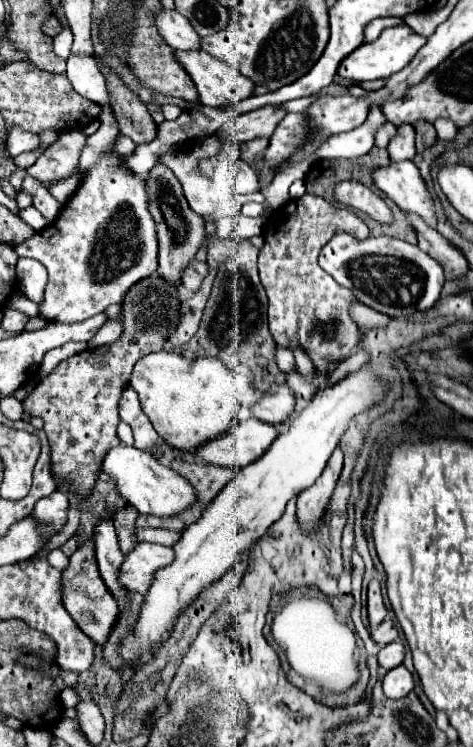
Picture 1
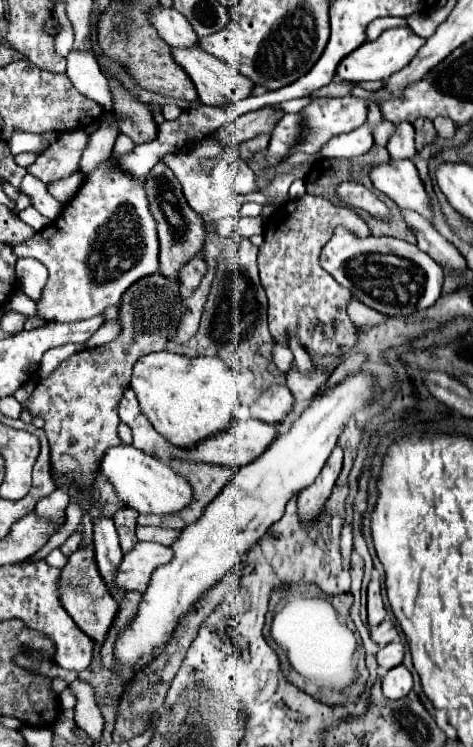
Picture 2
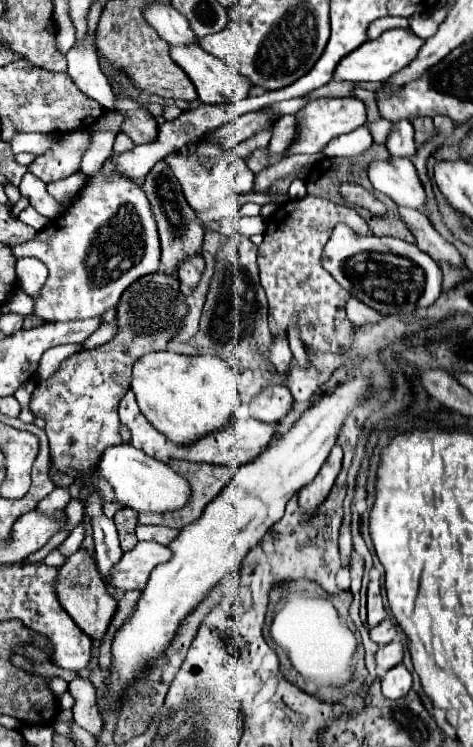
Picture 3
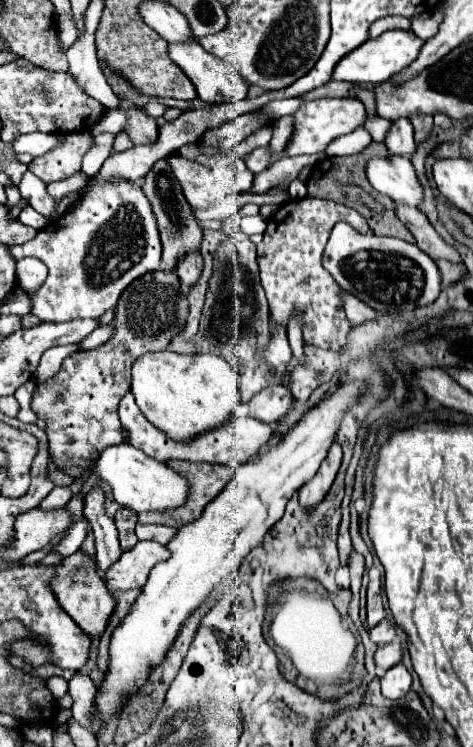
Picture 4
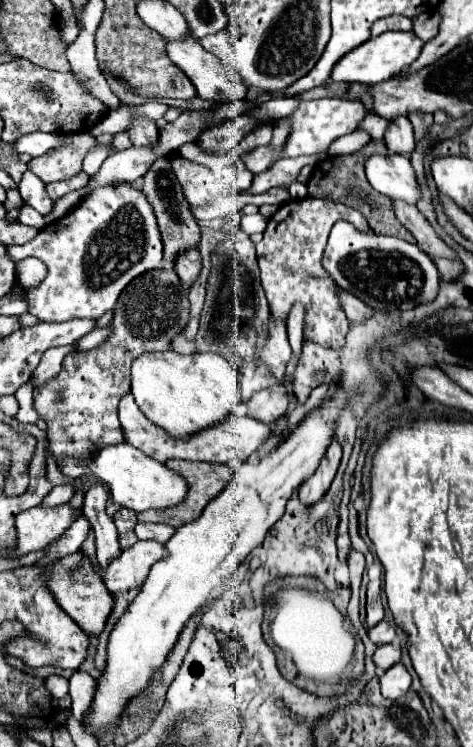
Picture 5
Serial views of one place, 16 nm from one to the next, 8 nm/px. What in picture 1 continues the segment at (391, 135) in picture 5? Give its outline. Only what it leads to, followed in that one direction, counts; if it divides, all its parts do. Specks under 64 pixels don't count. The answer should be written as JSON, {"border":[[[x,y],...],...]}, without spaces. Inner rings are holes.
{"border":[[[408,124],[398,126],[398,132],[392,138],[392,144],[388,144],[388,154],[390,154],[392,162],[414,160],[416,146],[414,146],[414,128],[412,126],[408,126]]]}

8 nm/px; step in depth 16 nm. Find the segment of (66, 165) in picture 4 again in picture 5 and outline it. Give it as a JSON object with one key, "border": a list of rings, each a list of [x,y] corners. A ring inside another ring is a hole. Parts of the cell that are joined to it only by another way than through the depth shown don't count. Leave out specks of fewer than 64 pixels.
{"border":[[[74,132],[72,136],[66,136],[68,144],[54,148],[52,152],[46,152],[44,156],[34,158],[28,164],[28,170],[34,172],[42,182],[58,182],[72,178],[82,170],[82,158],[88,150],[96,146],[96,140],[90,132]]]}

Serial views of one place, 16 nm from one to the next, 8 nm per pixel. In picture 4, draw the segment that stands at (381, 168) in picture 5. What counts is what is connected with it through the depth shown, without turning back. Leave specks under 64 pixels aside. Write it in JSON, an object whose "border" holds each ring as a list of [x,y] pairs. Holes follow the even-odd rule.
{"border":[[[376,158],[368,162],[366,172],[374,190],[390,196],[394,202],[414,208],[420,208],[420,204],[424,202],[424,190],[418,182],[410,158]]]}

